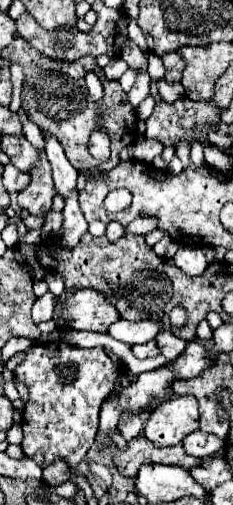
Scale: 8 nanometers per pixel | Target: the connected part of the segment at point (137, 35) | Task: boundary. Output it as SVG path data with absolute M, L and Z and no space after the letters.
M130 20L130 22L128 22L128 38L130 38L130 40L134 40L134 42L140 46L140 50L142 50L144 54L148 52L146 38L144 38L144 34L142 34L142 28L138 26L138 22L136 22L136 20Z

